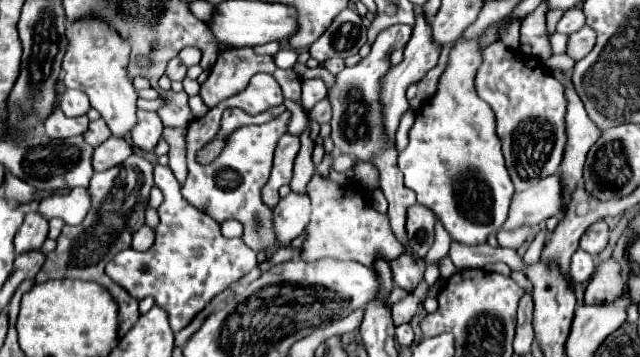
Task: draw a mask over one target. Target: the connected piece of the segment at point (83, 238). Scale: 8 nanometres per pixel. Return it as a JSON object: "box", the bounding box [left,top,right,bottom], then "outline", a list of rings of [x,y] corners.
{"box":[35,155,153,337],"outline":[[[131,155],[121,165],[115,165],[107,171],[95,173],[89,185],[89,193],[93,197],[93,205],[85,217],[85,221],[77,227],[63,227],[61,235],[57,237],[57,249],[47,255],[45,265],[37,273],[35,281],[45,283],[47,279],[91,279],[109,289],[109,293],[119,303],[119,335],[123,337],[139,317],[137,299],[131,297],[121,285],[111,281],[103,267],[109,263],[115,253],[127,249],[131,245],[131,235],[143,225],[145,221],[145,207],[149,201],[149,189],[153,187],[153,167],[141,155]]]}

